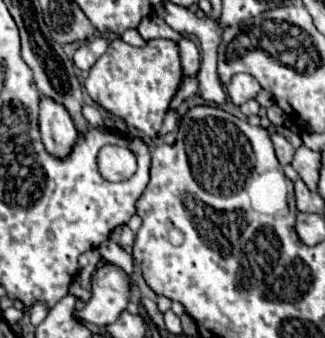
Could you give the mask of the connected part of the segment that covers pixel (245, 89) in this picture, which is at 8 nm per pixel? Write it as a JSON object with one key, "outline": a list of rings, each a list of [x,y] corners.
{"outline":[[[237,74],[237,76],[233,76],[231,84],[227,86],[227,94],[229,94],[231,102],[237,106],[255,98],[259,94],[259,90],[261,90],[261,86],[259,86],[259,82],[255,82],[255,78],[251,74]]]}

